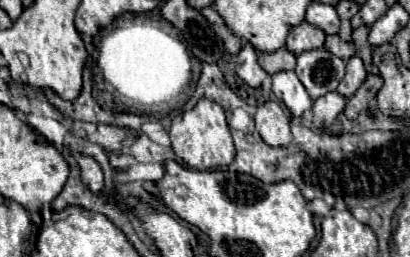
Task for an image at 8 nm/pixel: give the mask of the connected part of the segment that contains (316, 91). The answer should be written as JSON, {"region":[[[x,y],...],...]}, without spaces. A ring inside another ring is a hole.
{"region":[[[322,47],[300,53],[294,71],[310,97],[318,99],[328,91],[336,91],[340,79],[344,77],[344,69],[346,63],[340,57],[334,57],[334,53],[330,53],[326,47]]]}

